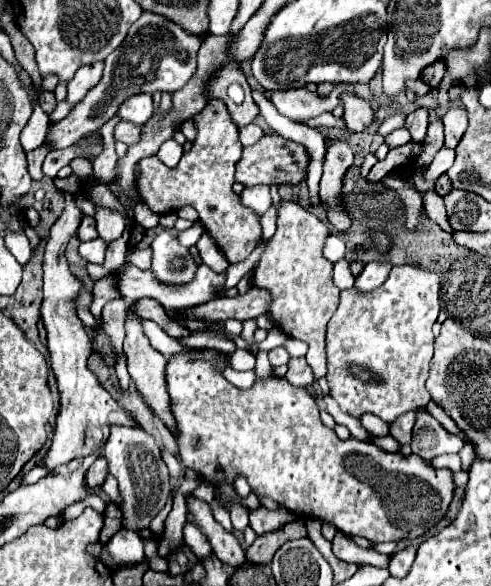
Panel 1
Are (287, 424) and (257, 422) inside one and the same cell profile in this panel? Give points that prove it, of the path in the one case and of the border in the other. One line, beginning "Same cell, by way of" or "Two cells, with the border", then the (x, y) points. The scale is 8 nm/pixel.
Same cell, by way of (272, 426)

